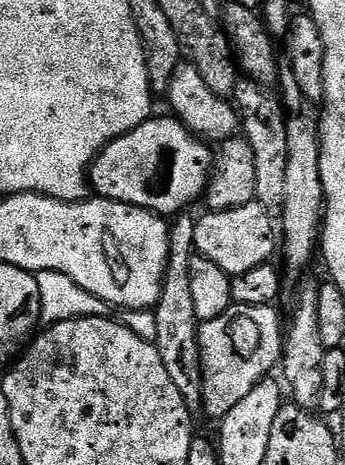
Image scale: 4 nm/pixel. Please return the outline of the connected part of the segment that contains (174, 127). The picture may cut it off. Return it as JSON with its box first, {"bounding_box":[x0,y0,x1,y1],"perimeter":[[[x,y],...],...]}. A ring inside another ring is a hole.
{"bounding_box":[89,115,215,218],"perimeter":[[[172,115],[156,116],[115,138],[93,159],[93,165],[89,167],[89,187],[100,199],[134,204],[135,207],[155,212],[162,218],[173,218],[184,213],[188,204],[193,204],[196,200],[198,203],[205,194],[206,185],[202,183],[195,185],[186,196],[173,200],[173,195],[185,176],[189,156],[202,156],[209,162],[214,159],[215,152],[206,141],[194,136]]]}

